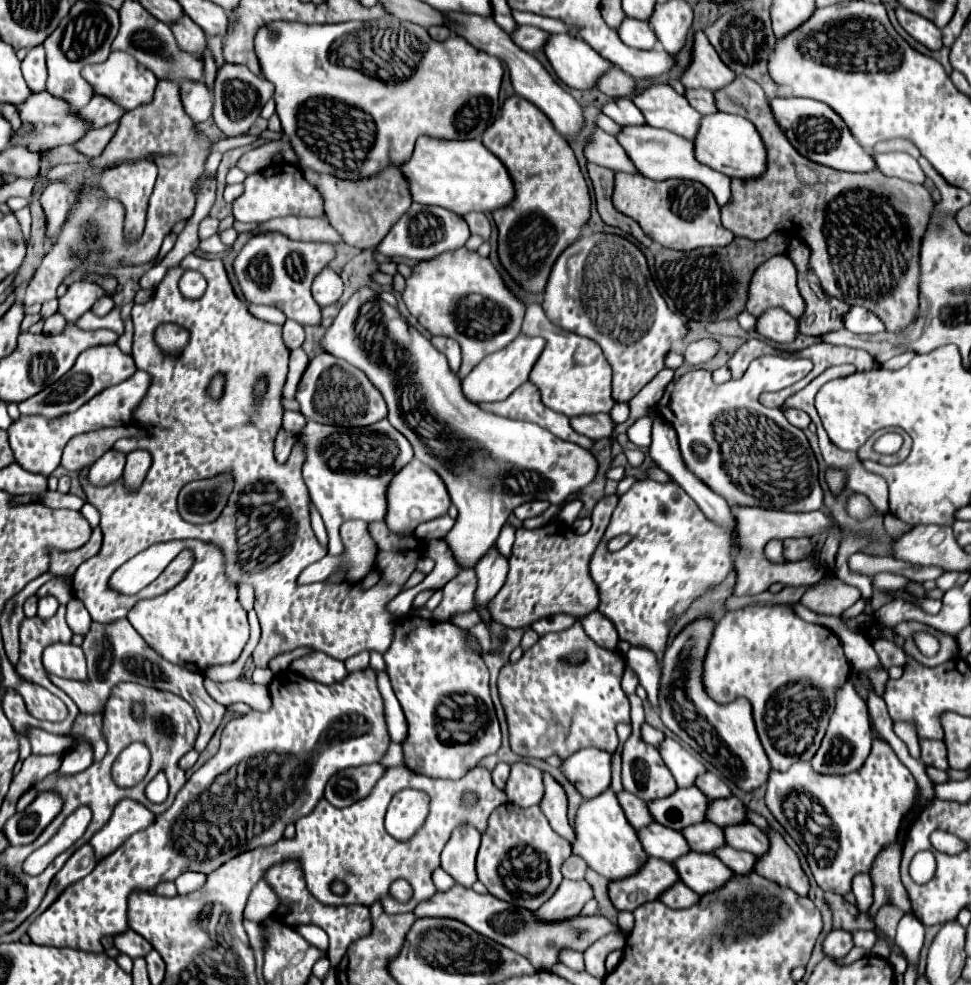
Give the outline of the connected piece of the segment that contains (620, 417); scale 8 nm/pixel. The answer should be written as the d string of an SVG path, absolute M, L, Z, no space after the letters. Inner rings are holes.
M626 401L622 403L616 403L610 411L610 417L614 419L614 423L624 423L628 417L630 417L630 405Z

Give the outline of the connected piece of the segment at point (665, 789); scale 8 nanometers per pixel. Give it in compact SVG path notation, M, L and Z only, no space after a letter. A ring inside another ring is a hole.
M636 693L630 695L630 706L632 735L628 737L628 741L624 743L624 749L622 749L622 783L624 783L626 791L634 793L636 797L640 797L642 801L648 803L648 801L656 801L656 799L668 797L670 793L674 793L678 789L678 785L674 785L674 777L666 769L658 749L654 749L652 745L644 743L642 737L640 737L640 727L645 722L645 712L643 701Z

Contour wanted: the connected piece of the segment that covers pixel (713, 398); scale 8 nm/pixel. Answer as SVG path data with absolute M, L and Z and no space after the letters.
M766 355L758 357L744 377L722 385L712 381L710 371L696 369L666 387L656 411L676 429L686 467L728 503L778 511L820 509L824 491L818 481L818 461L806 435L790 425L778 409L766 409L758 401L762 391L780 391L788 387L788 379L802 379L810 369L808 359Z

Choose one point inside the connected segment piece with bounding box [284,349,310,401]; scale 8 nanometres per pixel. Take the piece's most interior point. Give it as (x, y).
(299, 360)

